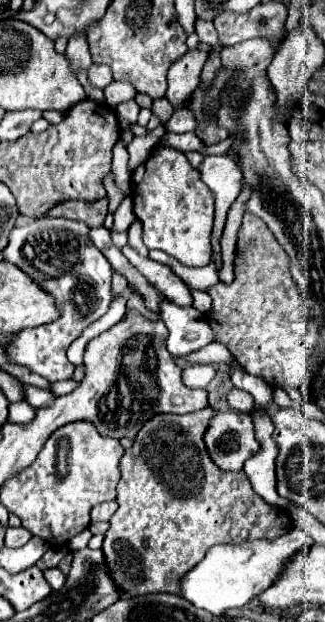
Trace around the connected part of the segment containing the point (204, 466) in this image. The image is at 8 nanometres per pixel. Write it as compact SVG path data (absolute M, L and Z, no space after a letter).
M213 407L187 415L155 415L145 421L133 439L133 447L125 451L121 459L121 481L117 485L119 509L109 521L111 527L105 533L103 553L111 577L125 591L125 597L179 593L179 579L193 569L213 545L233 545L255 539L273 541L285 533L285 511L265 503L253 491L245 473L227 473L211 461L203 437L213 415Z

